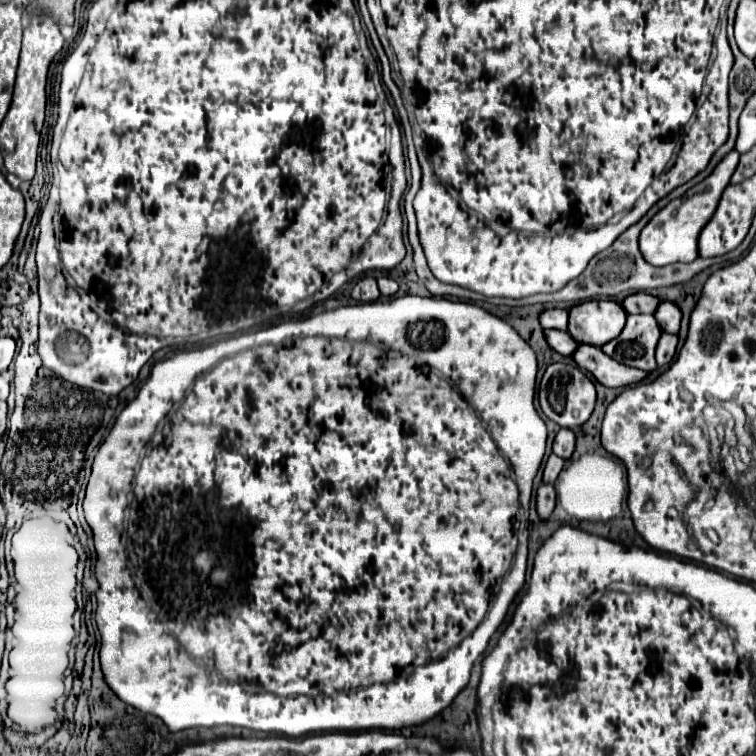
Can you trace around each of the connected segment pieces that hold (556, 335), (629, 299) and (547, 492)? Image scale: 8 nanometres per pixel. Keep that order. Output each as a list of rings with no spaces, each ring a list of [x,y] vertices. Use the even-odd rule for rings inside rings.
[[[546,330],[546,340],[562,356],[572,356],[578,348],[578,342],[564,330]]]
[[[636,292],[636,294],[630,294],[624,298],[622,306],[628,314],[654,314],[656,308],[658,308],[660,300],[652,294],[646,294],[646,292]]]
[[[542,484],[538,488],[538,496],[536,496],[536,510],[538,510],[538,516],[542,520],[548,520],[554,512],[554,506],[556,506],[556,492],[554,492],[554,486],[548,486],[548,484]]]

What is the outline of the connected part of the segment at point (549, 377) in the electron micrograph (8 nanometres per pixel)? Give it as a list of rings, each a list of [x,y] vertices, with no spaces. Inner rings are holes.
[[[556,362],[546,368],[538,394],[540,394],[542,412],[562,428],[582,426],[590,418],[594,404],[596,404],[596,390],[594,390],[594,384],[588,378],[588,374],[584,370],[580,370],[578,366],[564,364],[564,362]]]

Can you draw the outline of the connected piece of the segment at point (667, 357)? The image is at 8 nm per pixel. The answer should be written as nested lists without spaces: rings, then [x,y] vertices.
[[[664,332],[660,336],[658,348],[656,348],[656,362],[658,362],[658,366],[664,366],[664,364],[668,364],[674,358],[676,346],[678,346],[678,334]]]

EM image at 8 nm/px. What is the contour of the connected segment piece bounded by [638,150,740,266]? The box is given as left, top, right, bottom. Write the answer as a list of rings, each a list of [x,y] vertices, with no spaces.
[[[732,150],[716,168],[714,172],[704,178],[704,182],[696,184],[694,188],[690,188],[686,192],[686,200],[676,198],[672,200],[668,206],[664,206],[640,232],[640,252],[642,258],[652,264],[652,266],[666,266],[666,264],[674,264],[674,262],[692,262],[698,258],[698,236],[702,232],[702,228],[708,224],[708,220],[712,218],[712,214],[716,212],[718,200],[724,192],[724,188],[730,184],[730,176],[734,174],[736,166],[738,166],[738,158],[740,154],[736,150]]]

